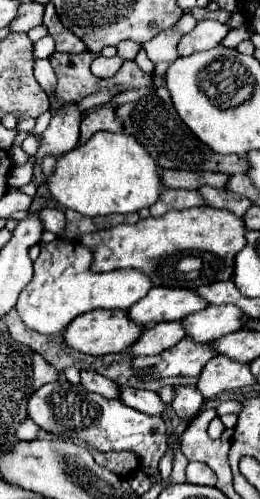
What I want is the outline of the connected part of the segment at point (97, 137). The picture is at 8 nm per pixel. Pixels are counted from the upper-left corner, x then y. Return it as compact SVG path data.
M96 132L88 144L80 144L68 154L58 158L54 172L46 176L46 190L48 190L48 198L62 208L76 210L82 216L104 216L104 214L114 214L114 212L128 214L128 212L138 212L140 208L148 208L150 204L158 200L162 184L158 178L156 162L146 152L146 148L140 142L136 142L136 138L128 134Z

